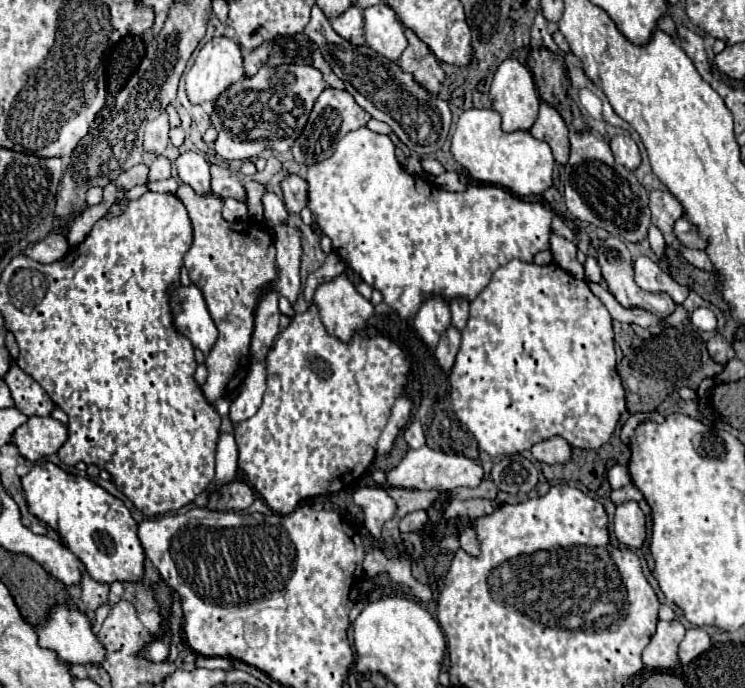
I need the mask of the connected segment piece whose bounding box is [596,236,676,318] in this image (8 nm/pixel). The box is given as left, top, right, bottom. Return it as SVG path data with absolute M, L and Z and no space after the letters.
M614 236L606 238L606 240L602 242L602 246L598 248L596 258L598 258L598 264L600 264L600 268L602 268L602 278L606 280L610 292L614 294L614 298L616 298L624 308L644 308L644 310L650 310L650 312L656 314L656 316L662 316L662 318L674 312L676 304L674 304L674 300L672 300L668 294L650 294L650 292L642 290L642 288L634 282L634 278L632 278L632 258L630 258L630 252L628 252L626 244L624 244L620 238L614 238Z

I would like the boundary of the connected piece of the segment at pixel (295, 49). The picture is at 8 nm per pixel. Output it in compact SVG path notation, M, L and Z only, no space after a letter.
M306 34L276 38L262 44L254 52L244 52L244 70L246 76L254 76L260 66L280 66L280 64L312 64L324 76L324 82L330 88L344 90L344 82L330 70L328 62L322 58L318 46L310 42Z

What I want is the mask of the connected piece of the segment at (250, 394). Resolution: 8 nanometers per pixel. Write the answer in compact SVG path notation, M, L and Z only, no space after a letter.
M254 362L244 378L240 396L236 396L236 400L230 404L228 416L232 426L252 418L258 412L264 390L266 390L266 366L262 362Z

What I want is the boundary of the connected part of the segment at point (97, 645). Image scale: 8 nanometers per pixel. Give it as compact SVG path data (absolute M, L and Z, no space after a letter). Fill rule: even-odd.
M58 604L50 608L50 614L46 614L46 622L36 630L38 634L38 646L54 650L60 662L66 664L82 664L82 666L102 666L106 660L106 648L102 642L98 642L98 636L92 632L92 624L76 606Z

